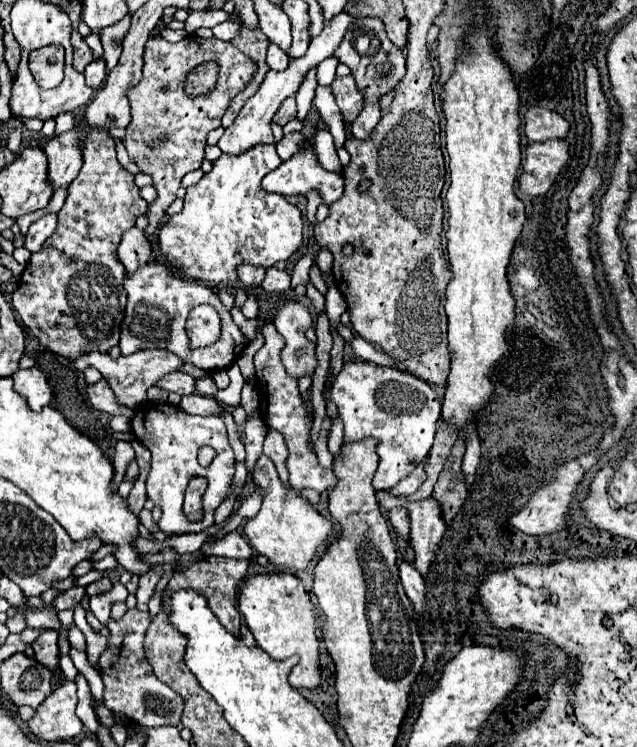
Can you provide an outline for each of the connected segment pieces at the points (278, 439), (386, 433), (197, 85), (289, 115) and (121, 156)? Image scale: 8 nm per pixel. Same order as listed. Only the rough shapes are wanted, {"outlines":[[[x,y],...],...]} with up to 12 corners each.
{"outlines":[[[268,428],[264,454],[274,462],[282,484],[288,484],[288,446],[278,430]],[[346,362],[343,443],[378,440],[376,490],[428,456],[440,398],[390,366]],[[216,64],[198,66],[188,76],[188,94],[202,94],[216,82]],[[286,98],[274,120],[284,126],[296,118],[294,98]],[[116,140],[116,152],[128,172],[138,174],[138,166],[128,158],[126,148]]]}

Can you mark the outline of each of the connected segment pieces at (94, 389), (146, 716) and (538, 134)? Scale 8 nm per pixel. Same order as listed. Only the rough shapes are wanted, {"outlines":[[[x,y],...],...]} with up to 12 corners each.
{"outlines":[[[104,378],[88,386],[96,410],[132,418],[134,410],[116,402]],[[150,612],[108,622],[104,704],[142,726],[178,726],[180,694],[154,676]],[[532,106],[524,116],[528,142],[564,138],[570,122]]]}

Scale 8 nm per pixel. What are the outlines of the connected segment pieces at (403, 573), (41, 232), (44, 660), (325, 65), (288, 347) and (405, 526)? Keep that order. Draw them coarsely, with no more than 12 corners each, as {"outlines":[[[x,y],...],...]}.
{"outlines":[[[400,564],[400,578],[416,614],[426,610],[426,586],[412,564]],[[58,212],[32,222],[24,240],[30,252],[56,230]],[[44,632],[32,644],[40,664],[52,670],[60,682],[66,676],[60,668],[58,634]],[[331,56],[317,67],[317,82],[330,85],[339,61]],[[292,300],[272,324],[284,338],[280,358],[300,380],[318,368],[308,306]],[[406,508],[390,510],[390,524],[398,536],[410,540]]]}

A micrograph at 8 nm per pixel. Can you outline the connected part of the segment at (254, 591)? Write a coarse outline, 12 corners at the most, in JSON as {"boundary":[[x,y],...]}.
{"boundary":[[292,574],[254,576],[238,608],[294,688],[320,686],[320,614]]}

